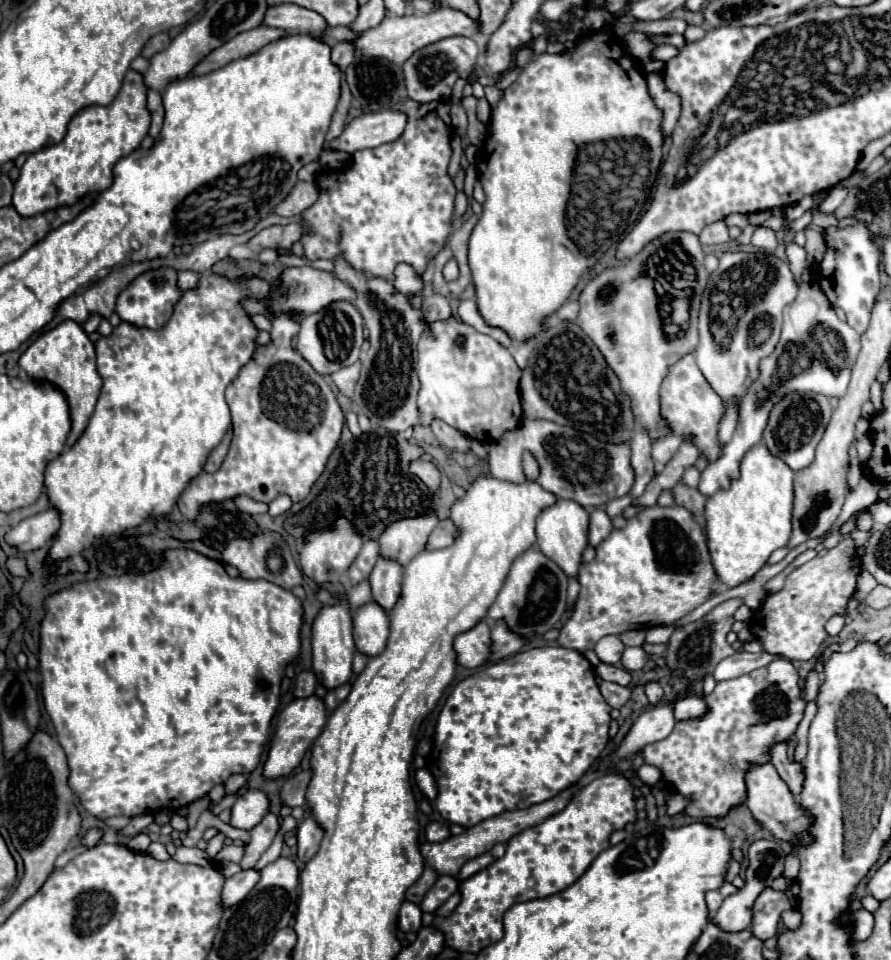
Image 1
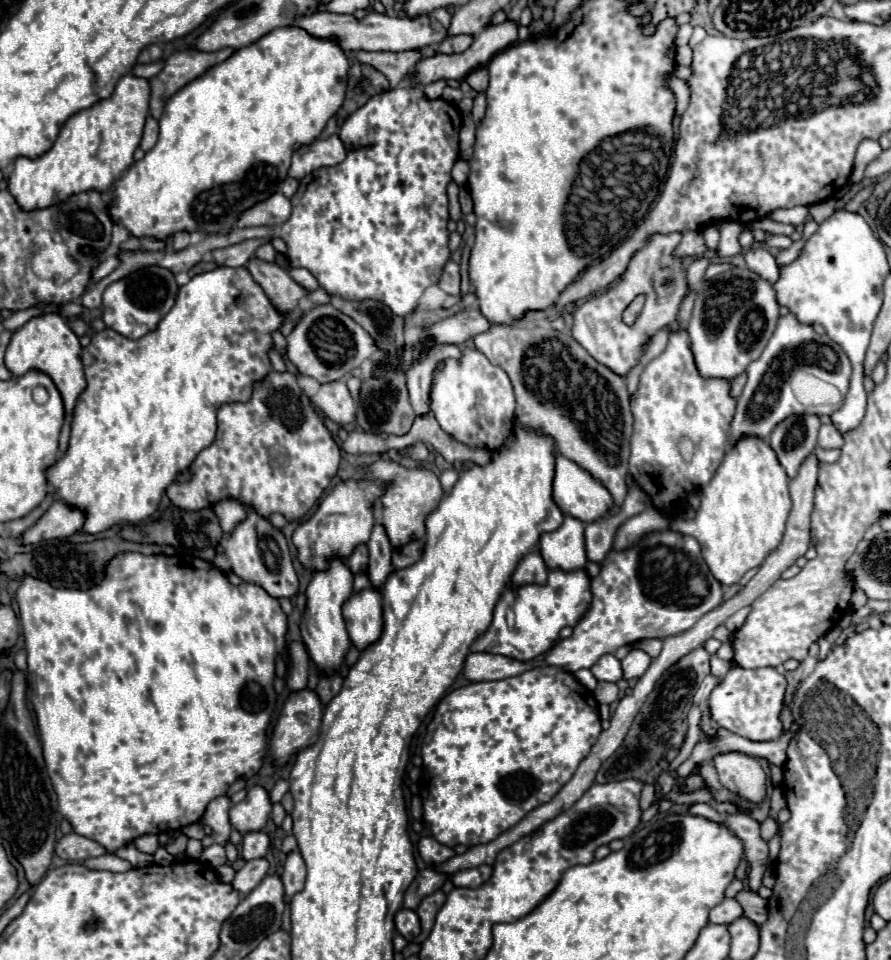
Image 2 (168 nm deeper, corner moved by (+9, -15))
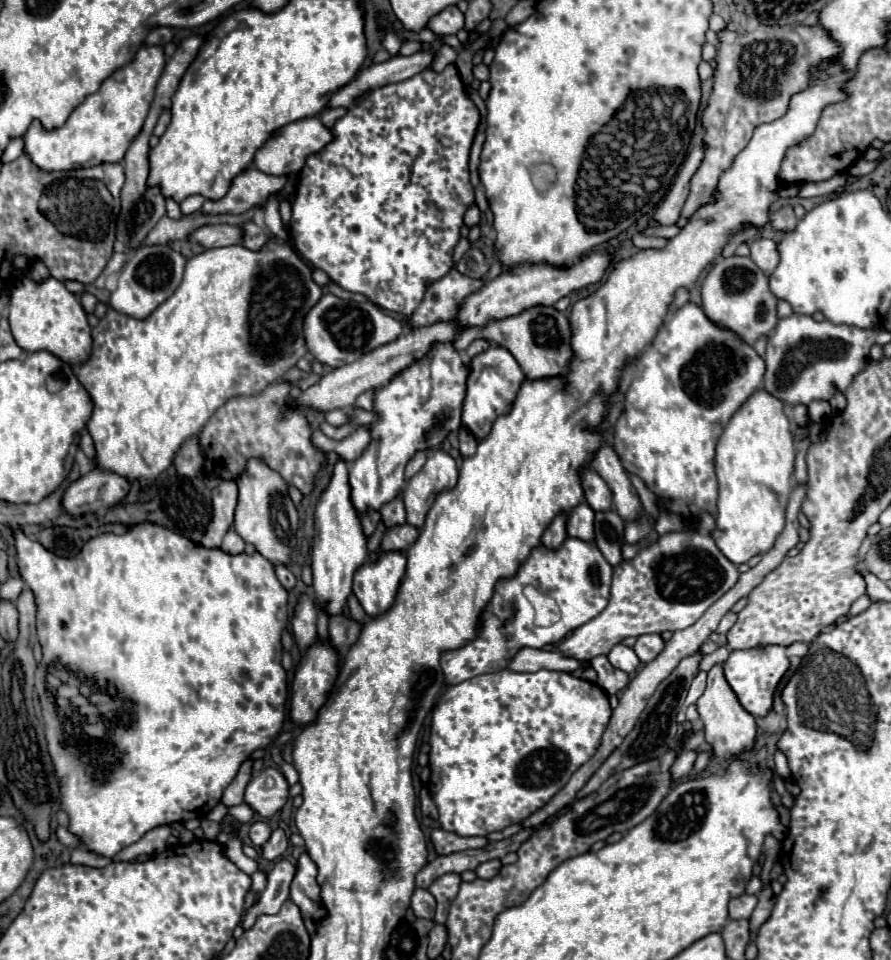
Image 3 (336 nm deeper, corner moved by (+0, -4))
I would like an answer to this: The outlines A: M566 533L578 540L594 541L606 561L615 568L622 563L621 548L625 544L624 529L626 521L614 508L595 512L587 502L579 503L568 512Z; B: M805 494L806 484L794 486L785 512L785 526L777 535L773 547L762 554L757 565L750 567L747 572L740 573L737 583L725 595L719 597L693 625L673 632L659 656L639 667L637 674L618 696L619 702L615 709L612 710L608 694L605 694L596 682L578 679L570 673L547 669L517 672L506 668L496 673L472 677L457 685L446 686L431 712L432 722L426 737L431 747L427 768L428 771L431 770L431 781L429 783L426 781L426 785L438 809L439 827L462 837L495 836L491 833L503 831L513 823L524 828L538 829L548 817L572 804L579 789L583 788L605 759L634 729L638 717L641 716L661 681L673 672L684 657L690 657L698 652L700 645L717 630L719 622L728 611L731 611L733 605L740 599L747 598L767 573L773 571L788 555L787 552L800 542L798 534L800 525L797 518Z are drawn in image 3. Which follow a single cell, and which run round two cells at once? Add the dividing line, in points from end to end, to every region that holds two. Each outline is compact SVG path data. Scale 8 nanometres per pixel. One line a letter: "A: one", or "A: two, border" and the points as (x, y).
A: two, border (595, 512), (593, 516), (594, 540)
B: two, border (612, 710), (596, 750), (566, 783), (543, 806), (530, 814), (521, 825)

